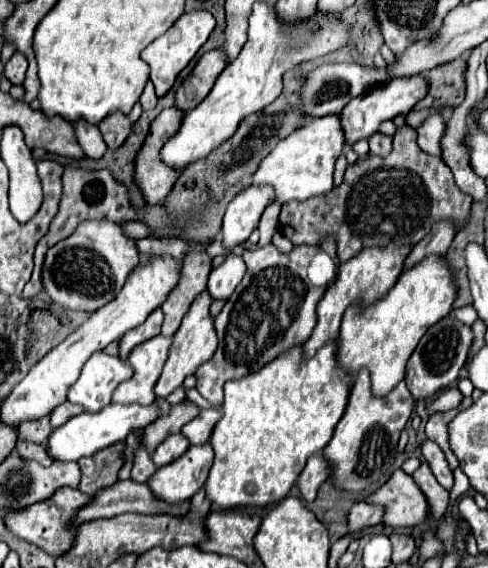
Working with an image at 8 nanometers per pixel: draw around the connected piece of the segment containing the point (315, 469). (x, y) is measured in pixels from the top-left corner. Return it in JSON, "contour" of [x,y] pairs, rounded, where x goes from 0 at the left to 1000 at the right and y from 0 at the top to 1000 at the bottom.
{"contour":[[[652,798],[648,805],[635,805],[623,829],[611,840],[611,861],[619,868],[619,875],[635,886],[648,879],[652,857],[672,843],[672,829],[668,829],[668,812],[660,812],[660,798]]]}

